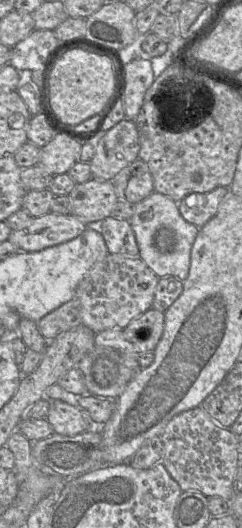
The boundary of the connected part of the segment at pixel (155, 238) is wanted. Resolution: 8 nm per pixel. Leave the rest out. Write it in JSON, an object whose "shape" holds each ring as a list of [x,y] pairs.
{"shape":[[[152,192],[134,205],[130,224],[136,237],[139,256],[148,267],[159,278],[175,276],[184,281],[189,273],[191,248],[200,228],[181,216],[178,203],[161,193]]]}

